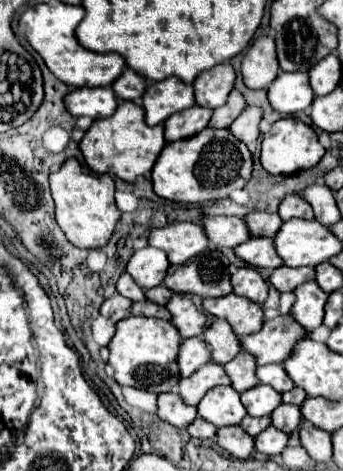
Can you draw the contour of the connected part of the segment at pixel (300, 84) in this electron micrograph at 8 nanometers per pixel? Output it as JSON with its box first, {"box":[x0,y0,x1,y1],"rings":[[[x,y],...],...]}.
{"box":[267,73,313,115],"rings":[[[281,73],[267,89],[267,99],[277,113],[293,115],[307,109],[313,101],[307,73]]]}

